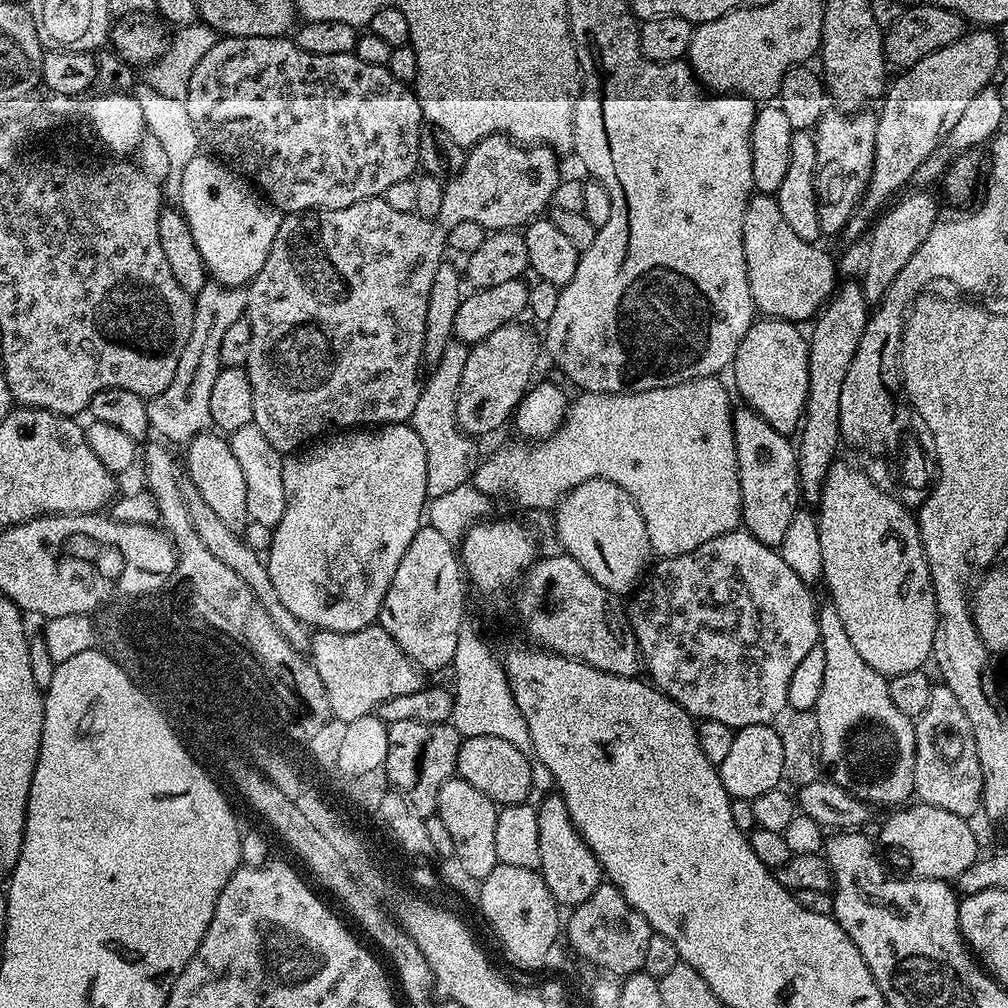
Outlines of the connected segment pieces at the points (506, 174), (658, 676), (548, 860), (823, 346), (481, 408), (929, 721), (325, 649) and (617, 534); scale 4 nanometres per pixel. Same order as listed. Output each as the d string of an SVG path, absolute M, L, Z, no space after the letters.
M497 134L472 145L460 174L451 177L443 185L443 188L448 191L448 200L440 200L433 220L417 216L415 212L394 210L390 202L386 202L379 196L362 202L354 202L354 206L346 206L342 210L313 210L283 217L278 234L275 235L273 245L270 246L269 254L266 256L266 262L246 288L248 292L246 319L250 322L250 358L246 371L250 378L250 390L254 390L252 423L258 426L258 430L262 430L262 434L266 434L266 438L270 438L270 446L277 448L282 454L292 454L303 449L309 442L325 434L335 433L337 430L402 424L410 420L418 403L422 385L420 368L422 369L424 358L426 310L430 306L430 286L434 286L434 274L445 259L444 252L446 253L450 231L461 222L478 222L488 232L516 230L531 223L543 213L541 211L545 207L546 210L552 204L554 190L561 182L562 173L556 159L558 159L557 153L543 144L525 146L517 144L515 140L509 140L507 136Z
M746 530L724 532L720 536L702 542L702 546L686 554L669 556L661 559L659 563L656 569L655 567L651 569L652 577L650 572L647 579L635 589L631 597L633 600L627 601L626 604L628 621L634 630L634 638L640 647L642 664L646 672L648 668L647 679L652 687L669 696L678 706L685 708L688 715L697 721L722 722L734 730L775 721L787 708L790 677L794 674L795 667L802 663L806 654L819 643L819 617L816 601L814 602L812 598L813 589L804 584L802 578L798 578L798 574L794 574L794 570L786 566L786 562L782 562L779 551L775 547L758 542L758 538L754 538Z
M548 794L538 804L538 854L540 867L538 869L544 877L550 894L556 899L557 905L575 906L586 902L594 890L602 883L602 869L598 858L586 846L580 836L580 831L574 826L570 814L566 810L566 802L559 794Z
M841 283L832 299L820 309L811 325L812 336L810 332L807 337L808 397L804 407L804 419L798 429L800 444L798 440L795 449L800 494L803 503L808 506L819 505L828 471L837 459L836 451L842 448L840 438L842 382L846 382L846 373L850 370L850 362L854 362L858 342L862 342L862 330L866 330L869 315L870 304L864 298L863 287L859 283Z
M513 322L494 330L490 338L482 338L482 342L471 345L466 354L466 366L463 367L462 380L458 387L457 422L462 432L473 438L488 436L496 432L504 423L513 419L520 399L533 383L532 371L536 368L536 359L542 356L542 344L528 328L523 328L523 323Z
M942 682L933 683L930 706L915 717L916 753L914 754L914 796L921 804L938 806L972 818L981 811L984 802L984 775L978 762L978 746L974 744L974 730L966 718L958 698Z
M373 626L353 632L316 630L311 638L311 662L318 670L318 678L322 678L322 686L326 686L332 716L344 724L373 715L384 700L398 698L398 694L414 694L414 690L422 687L416 665L384 628Z
M599 478L581 479L578 486L568 489L561 497L554 515L556 536L564 547L561 549L572 556L594 582L617 594L631 593L637 587L649 567L648 556L653 555L653 550L646 534L646 522L622 486Z

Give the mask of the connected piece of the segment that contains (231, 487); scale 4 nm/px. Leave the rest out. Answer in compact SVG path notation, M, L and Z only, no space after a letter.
M206 431L193 437L186 444L186 449L188 453L184 460L188 463L187 479L192 481L201 498L209 503L214 515L226 525L226 530L234 530L234 534L243 537L249 521L246 510L246 478L242 478L242 470L238 466L238 458L234 458L231 443L223 435Z

